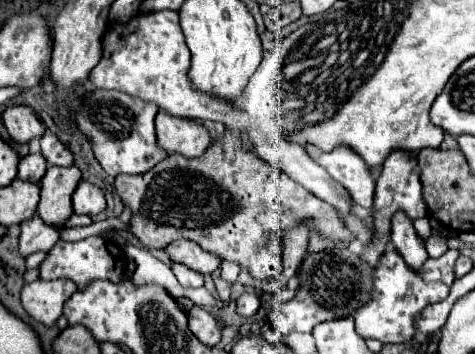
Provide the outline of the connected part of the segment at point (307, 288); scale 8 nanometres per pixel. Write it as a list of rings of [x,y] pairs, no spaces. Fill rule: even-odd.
[[[336,246],[332,250],[308,254],[302,260],[298,272],[300,286],[296,296],[290,302],[280,304],[267,316],[271,328],[280,332],[280,336],[288,336],[290,332],[312,332],[312,328],[320,322],[354,316],[358,308],[368,304],[372,298],[374,268],[348,248]]]

